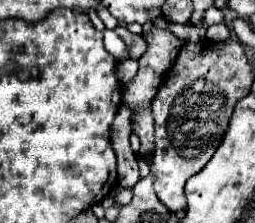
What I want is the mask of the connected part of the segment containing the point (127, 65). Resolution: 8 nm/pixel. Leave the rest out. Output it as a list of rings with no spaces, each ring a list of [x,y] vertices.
[[[127,59],[118,63],[116,76],[122,84],[129,82],[136,74],[139,68],[137,60]]]

